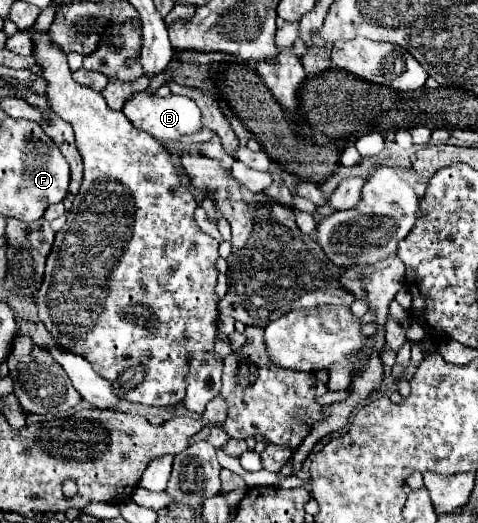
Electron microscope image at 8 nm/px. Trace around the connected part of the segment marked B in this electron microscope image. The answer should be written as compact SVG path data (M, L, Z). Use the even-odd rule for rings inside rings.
M137 92L125 102L123 114L131 120L131 124L135 128L139 128L139 130L151 134L155 140L167 142L167 144L179 144L179 140L183 136L191 136L201 130L201 112L199 112L197 104L187 96L171 94L167 98L159 98L155 94Z

